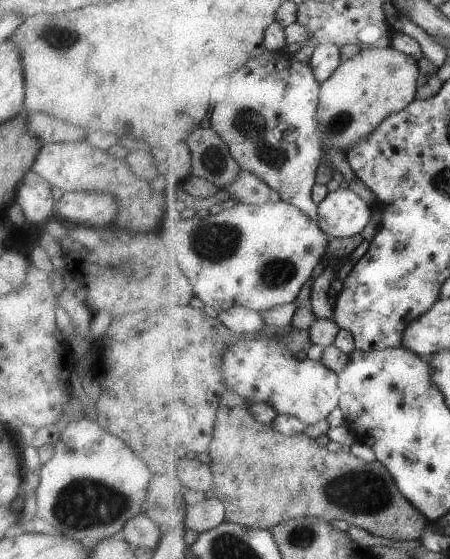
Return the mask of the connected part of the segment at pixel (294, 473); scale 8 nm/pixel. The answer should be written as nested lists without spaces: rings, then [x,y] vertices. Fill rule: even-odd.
[[[227,390],[221,399],[221,409],[215,423],[213,441],[209,447],[211,467],[214,472],[212,494],[226,505],[226,520],[252,528],[271,529],[277,523],[289,521],[293,517],[313,517],[321,521],[343,519],[351,526],[360,527],[374,535],[401,541],[421,539],[427,527],[427,517],[399,489],[392,473],[379,460],[365,462],[351,452],[331,451],[319,445],[314,438],[300,433],[286,436],[271,424],[263,425],[249,413],[249,403],[242,395]]]

